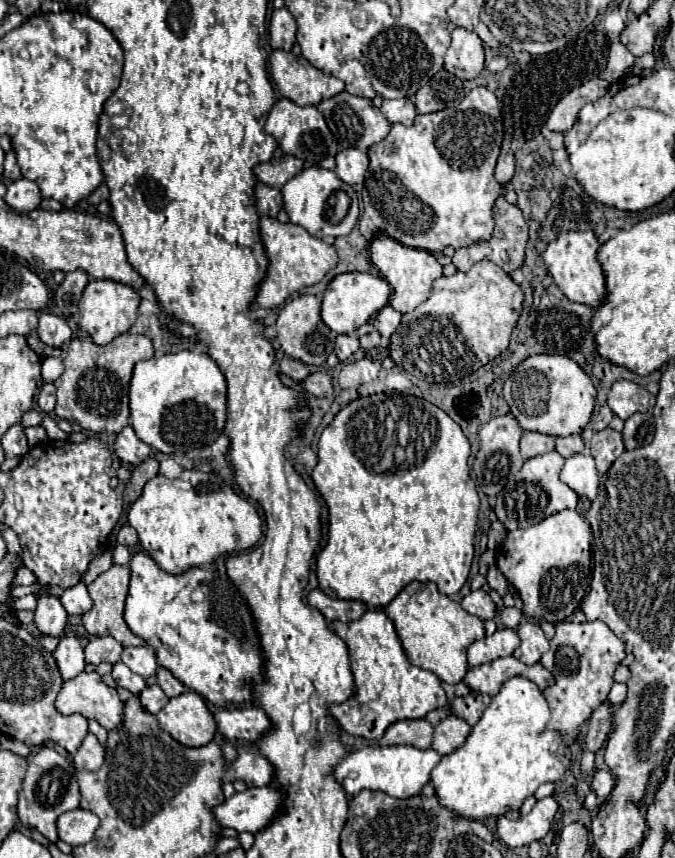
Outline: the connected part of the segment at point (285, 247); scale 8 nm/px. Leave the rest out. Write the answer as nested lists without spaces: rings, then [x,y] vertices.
[[[260,217],[260,235],[268,255],[268,275],[260,283],[254,307],[280,307],[288,297],[304,287],[320,283],[338,263],[338,253],[334,245],[312,237],[304,227],[294,223],[278,223],[274,217]]]

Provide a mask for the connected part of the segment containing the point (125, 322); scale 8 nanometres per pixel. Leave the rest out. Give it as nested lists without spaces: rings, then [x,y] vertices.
[[[92,279],[88,281],[88,287],[84,287],[82,299],[80,299],[80,327],[84,331],[88,331],[90,339],[98,345],[106,345],[110,343],[114,337],[126,333],[136,317],[138,317],[138,303],[140,303],[140,295],[136,293],[134,287],[118,283],[118,281],[110,281],[110,279]]]

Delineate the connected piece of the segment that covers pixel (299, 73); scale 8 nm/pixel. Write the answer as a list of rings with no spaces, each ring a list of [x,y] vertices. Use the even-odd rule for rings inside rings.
[[[280,49],[272,51],[272,55],[270,55],[270,75],[272,75],[272,81],[276,83],[278,91],[286,99],[294,101],[296,105],[318,105],[320,101],[330,99],[330,97],[344,91],[344,83],[340,79],[322,73],[320,69],[312,67],[304,57],[296,57],[290,51],[280,51]]]

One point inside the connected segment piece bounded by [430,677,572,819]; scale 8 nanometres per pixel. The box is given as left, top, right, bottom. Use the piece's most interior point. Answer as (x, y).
(508, 755)

